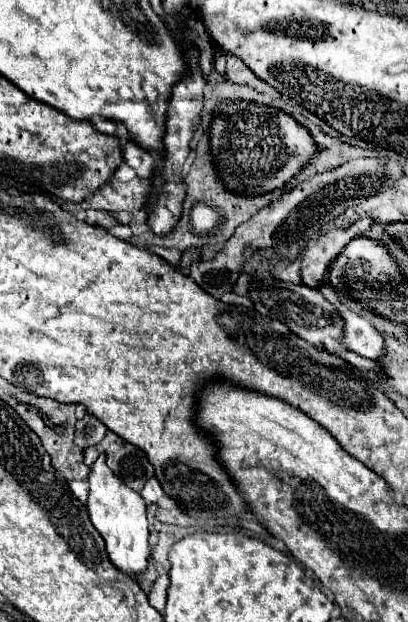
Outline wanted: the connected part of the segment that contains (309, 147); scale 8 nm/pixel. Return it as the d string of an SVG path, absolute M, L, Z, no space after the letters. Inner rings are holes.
M222 101L214 109L208 131L212 163L224 189L244 197L258 197L284 189L318 153L320 147L310 131L288 111L246 101Z

